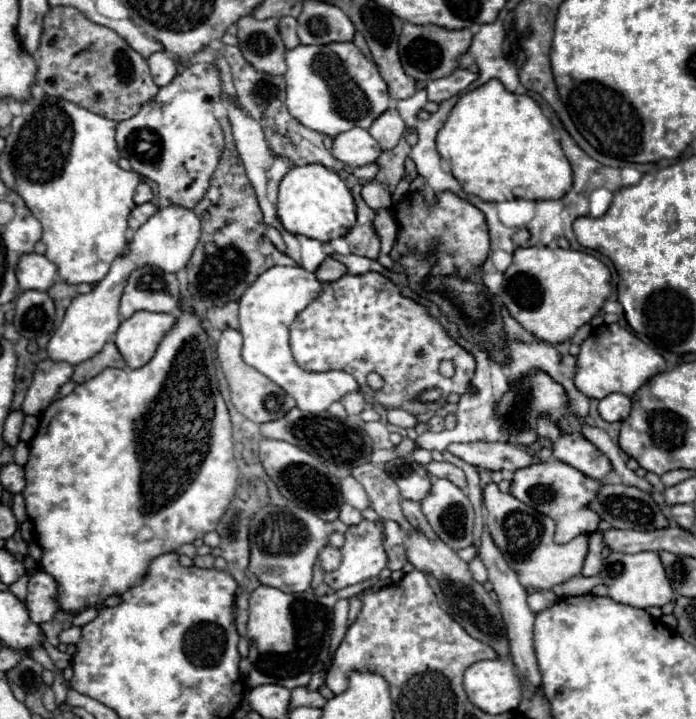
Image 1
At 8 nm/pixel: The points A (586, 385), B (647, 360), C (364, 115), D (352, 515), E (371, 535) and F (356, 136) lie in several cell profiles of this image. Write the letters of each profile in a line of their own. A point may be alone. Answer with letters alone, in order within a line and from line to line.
A B
C
D
E
F

